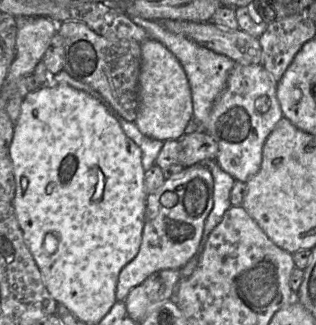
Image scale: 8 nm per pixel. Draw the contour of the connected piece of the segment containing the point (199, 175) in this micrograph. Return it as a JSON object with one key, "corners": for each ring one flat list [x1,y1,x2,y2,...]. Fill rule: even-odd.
{"corners":[[194,164,184,168,176,177,166,179,155,193,147,195,141,245,135,258,120,271,116,287,117,301,123,301,131,289,141,284,153,273,165,269,180,270,195,255,202,238,205,221,213,207,213,185,213,177,208,167,205,164],[166,192,173,192,178,197,176,205,171,208,164,207,160,201]]}

